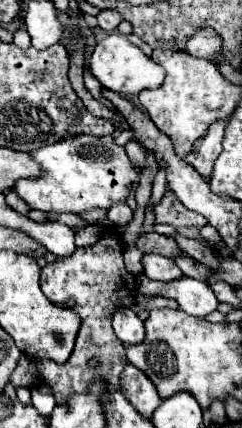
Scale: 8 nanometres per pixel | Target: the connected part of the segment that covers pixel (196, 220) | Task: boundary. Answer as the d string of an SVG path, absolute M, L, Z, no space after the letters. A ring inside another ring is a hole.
M171 189L165 191L163 199L153 207L155 221L167 223L173 227L203 227L207 225L207 219L203 215L197 215L195 211L189 211L185 205L181 205Z

